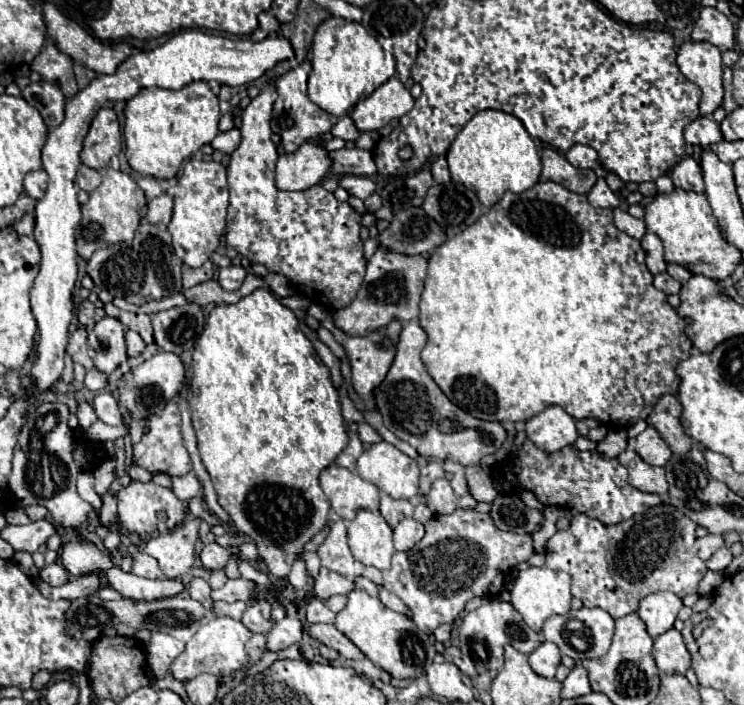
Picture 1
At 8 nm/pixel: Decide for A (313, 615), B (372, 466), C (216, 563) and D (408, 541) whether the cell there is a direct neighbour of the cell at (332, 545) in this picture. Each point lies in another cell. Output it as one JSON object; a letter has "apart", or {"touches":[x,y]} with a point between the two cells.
{"A":"apart","B":"apart","C":"apart","D":"apart"}

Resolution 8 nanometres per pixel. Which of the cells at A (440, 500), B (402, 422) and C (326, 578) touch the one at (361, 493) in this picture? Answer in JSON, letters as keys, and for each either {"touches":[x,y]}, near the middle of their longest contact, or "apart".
{"A":"apart","B":"apart","C":"apart"}

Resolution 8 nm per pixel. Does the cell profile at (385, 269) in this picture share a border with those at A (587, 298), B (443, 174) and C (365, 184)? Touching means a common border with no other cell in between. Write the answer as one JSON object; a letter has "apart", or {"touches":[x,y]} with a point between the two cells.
{"A":{"touches":[423,287]},"B":"apart","C":"apart"}

